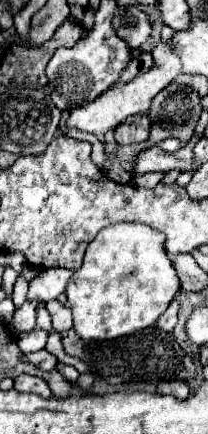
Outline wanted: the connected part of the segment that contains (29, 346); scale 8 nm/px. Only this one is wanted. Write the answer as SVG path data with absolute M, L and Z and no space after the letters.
M33 330L33 332L27 332L27 334L23 334L23 336L17 340L19 350L21 350L23 354L43 350L43 348L45 348L45 342L47 342L47 332L43 332L43 330Z

